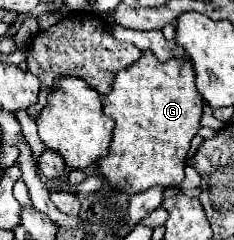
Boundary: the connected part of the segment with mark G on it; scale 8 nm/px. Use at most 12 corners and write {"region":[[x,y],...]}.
{"region":[[143,53],[115,75],[103,179],[181,183],[203,97],[191,61]]}

